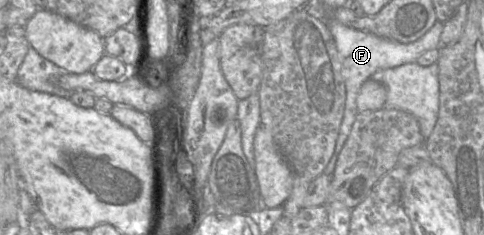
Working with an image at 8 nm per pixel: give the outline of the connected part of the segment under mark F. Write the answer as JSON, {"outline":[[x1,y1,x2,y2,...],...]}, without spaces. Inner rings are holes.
{"outline":[[328,18,325,19,325,21,337,48,341,62,341,73,346,88,344,114,333,153,339,154,341,152,342,144,346,136,350,133,356,116,359,113,356,105,356,98,362,84,381,69,393,68,408,63,416,63,418,57,425,51,439,49,441,46,440,36,443,30,443,23,437,20,422,37,414,42,399,43,369,32,348,27,334,19]]}

